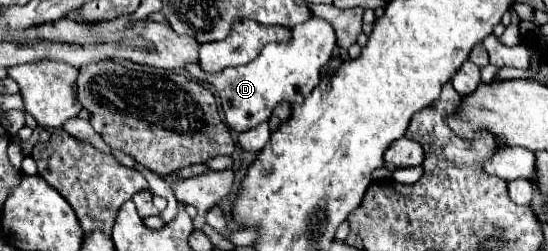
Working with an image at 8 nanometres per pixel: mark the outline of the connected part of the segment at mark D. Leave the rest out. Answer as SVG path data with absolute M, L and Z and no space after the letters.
M311 17L303 25L293 27L293 37L287 43L271 43L263 47L261 55L249 65L227 67L219 73L203 73L196 63L188 63L185 70L191 77L215 87L225 113L225 123L231 131L243 133L255 129L271 117L277 103L301 103L319 83L319 71L329 61L335 47L333 25L321 17Z

